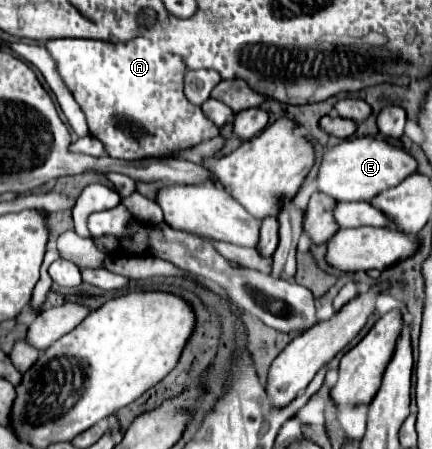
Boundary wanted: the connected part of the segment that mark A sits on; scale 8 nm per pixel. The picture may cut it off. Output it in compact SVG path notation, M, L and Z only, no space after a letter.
M51 39L45 41L43 47L53 57L59 77L65 87L71 91L73 99L85 113L89 131L93 137L103 141L107 155L117 159L145 159L145 157L165 157L171 151L187 149L191 145L199 145L205 139L213 139L219 135L219 127L215 127L201 111L201 107L191 105L183 95L183 75L187 67L175 55L163 53L149 39L133 39L129 43L109 43L109 41L93 41L93 39Z

